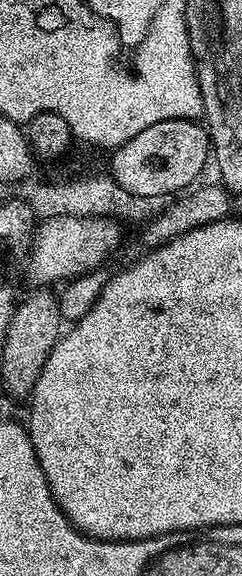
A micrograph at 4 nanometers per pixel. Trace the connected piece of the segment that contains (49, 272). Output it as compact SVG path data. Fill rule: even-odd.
M58 216L45 219L32 236L32 253L26 264L26 279L32 285L63 285L87 271L105 266L104 262L120 243L121 224L105 216Z

